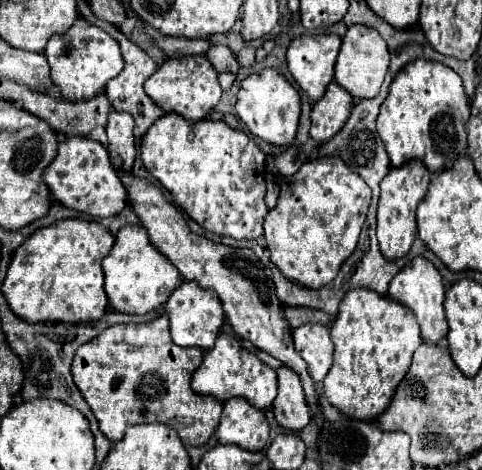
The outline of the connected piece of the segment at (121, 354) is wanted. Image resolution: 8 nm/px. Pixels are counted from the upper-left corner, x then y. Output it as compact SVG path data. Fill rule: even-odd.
M160 315L158 319L142 325L108 327L102 335L98 335L98 339L84 343L74 355L72 375L84 399L88 401L92 413L96 415L102 433L110 441L122 439L122 433L128 425L160 421L174 427L186 447L198 447L204 445L216 431L222 413L222 401L210 395L198 395L190 387L190 375L200 367L202 355L204 351L198 347L178 347L176 343L172 343L168 331L168 319L166 315Z

